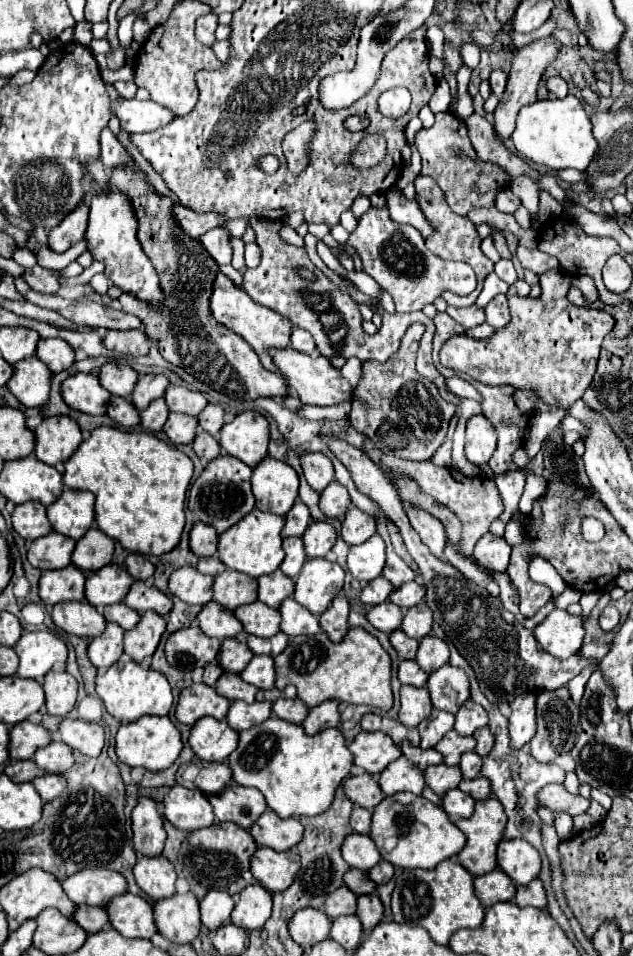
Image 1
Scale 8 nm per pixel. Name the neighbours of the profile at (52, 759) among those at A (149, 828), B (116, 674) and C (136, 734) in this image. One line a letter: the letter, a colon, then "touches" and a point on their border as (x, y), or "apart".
A: apart
B: apart
C: apart

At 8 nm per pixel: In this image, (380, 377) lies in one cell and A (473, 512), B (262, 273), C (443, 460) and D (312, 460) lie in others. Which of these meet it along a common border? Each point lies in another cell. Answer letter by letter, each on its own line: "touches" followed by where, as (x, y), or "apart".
A: touches (393, 454)
B: touches (400, 343)
C: touches (438, 448)
D: apart

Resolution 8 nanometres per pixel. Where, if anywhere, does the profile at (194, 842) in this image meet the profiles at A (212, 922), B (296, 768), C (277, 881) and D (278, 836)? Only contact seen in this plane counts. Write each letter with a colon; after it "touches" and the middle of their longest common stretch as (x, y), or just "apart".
A: touches (216, 889)
B: apart
C: touches (251, 857)
D: touches (253, 838)

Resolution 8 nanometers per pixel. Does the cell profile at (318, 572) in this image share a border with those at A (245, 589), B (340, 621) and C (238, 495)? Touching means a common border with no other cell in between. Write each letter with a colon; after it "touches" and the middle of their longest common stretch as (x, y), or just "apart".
A: apart
B: touches (329, 605)
C: apart

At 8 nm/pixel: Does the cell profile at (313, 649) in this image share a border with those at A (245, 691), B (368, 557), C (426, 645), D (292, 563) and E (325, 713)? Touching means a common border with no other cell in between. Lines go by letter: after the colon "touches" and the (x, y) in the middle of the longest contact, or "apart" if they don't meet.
A: apart
B: apart
C: apart
D: apart
E: touches (323, 701)

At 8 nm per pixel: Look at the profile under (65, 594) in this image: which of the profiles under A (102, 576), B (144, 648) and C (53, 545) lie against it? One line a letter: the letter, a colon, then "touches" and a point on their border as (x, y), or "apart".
A: touches (84, 586)
B: apart
C: touches (56, 568)

